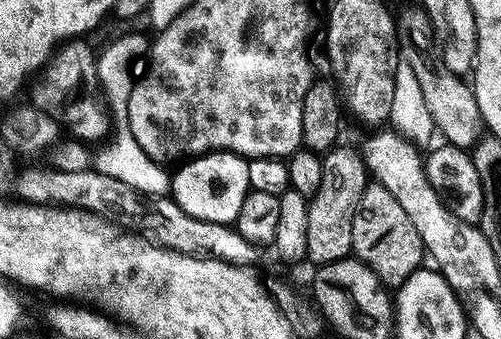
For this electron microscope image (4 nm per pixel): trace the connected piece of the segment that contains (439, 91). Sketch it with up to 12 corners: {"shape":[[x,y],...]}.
{"shape":[[433,23],[410,42],[434,128],[450,146],[484,136],[477,96],[443,58]]}

